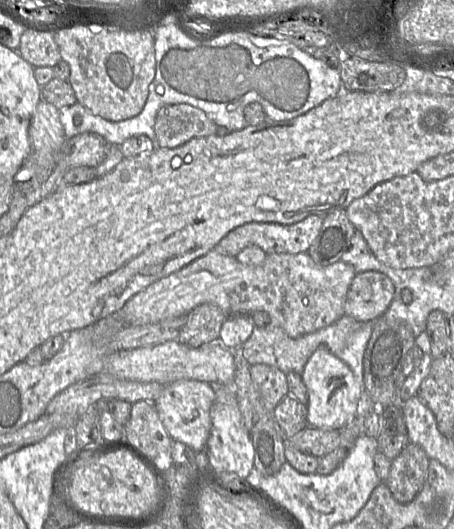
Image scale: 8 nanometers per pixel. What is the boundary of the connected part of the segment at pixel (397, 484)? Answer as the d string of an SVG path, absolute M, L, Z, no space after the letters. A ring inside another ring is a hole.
M410 442L393 460L385 484L400 503L411 502L421 491L428 475L430 458L422 447Z

